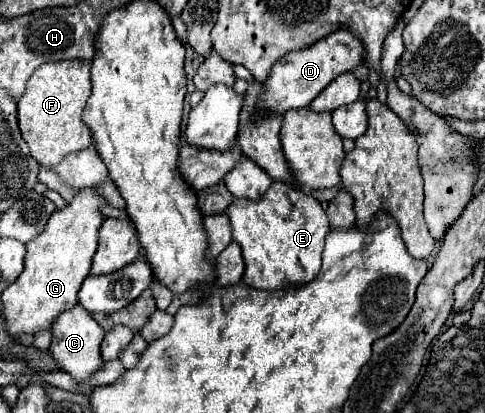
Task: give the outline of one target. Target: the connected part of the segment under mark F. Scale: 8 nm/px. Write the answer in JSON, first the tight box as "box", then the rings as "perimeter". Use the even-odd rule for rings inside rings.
{"box":[17,59,91,167],"perimeter":[[[67,59],[45,63],[35,69],[27,81],[27,89],[17,101],[17,119],[23,139],[39,165],[55,167],[65,155],[87,149],[91,139],[89,127],[83,123],[81,113],[91,95],[91,61]]]}

